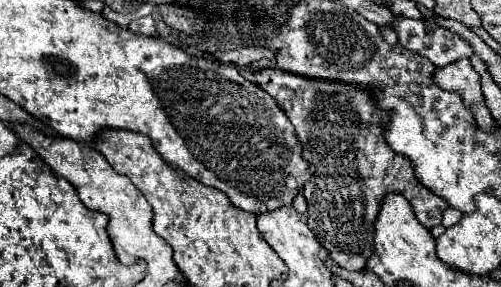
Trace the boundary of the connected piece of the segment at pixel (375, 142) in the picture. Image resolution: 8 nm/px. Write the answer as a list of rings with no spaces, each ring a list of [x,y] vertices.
[[[249,69],[239,71],[255,85],[261,85],[261,89],[265,89],[277,101],[277,105],[295,125],[297,137],[305,147],[303,157],[309,161],[311,167],[309,183],[303,189],[303,197],[307,201],[307,225],[315,233],[319,245],[327,249],[329,257],[337,265],[349,271],[363,271],[367,267],[367,261],[373,255],[375,221],[381,209],[381,201],[389,193],[403,195],[413,205],[413,213],[423,227],[431,229],[435,225],[441,225],[443,211],[447,209],[445,201],[441,201],[435,193],[429,193],[429,189],[417,183],[407,157],[393,153],[393,149],[385,145],[381,123],[385,123],[385,117],[389,117],[389,113],[377,109],[373,105],[373,97],[369,97],[365,89],[357,89],[357,85],[337,85],[337,81],[305,81],[301,77],[293,77],[291,73],[271,69],[259,73],[253,73]]]

